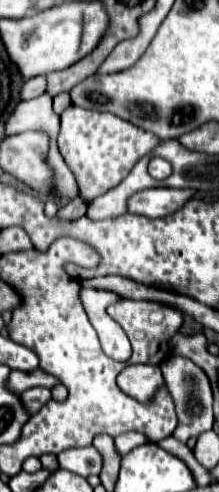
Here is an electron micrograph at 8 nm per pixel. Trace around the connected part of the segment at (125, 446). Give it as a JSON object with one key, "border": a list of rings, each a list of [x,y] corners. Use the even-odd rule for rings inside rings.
{"border":[[[133,432],[117,436],[115,438],[115,446],[117,446],[117,450],[119,450],[121,456],[125,456],[129,450],[133,450]]]}

